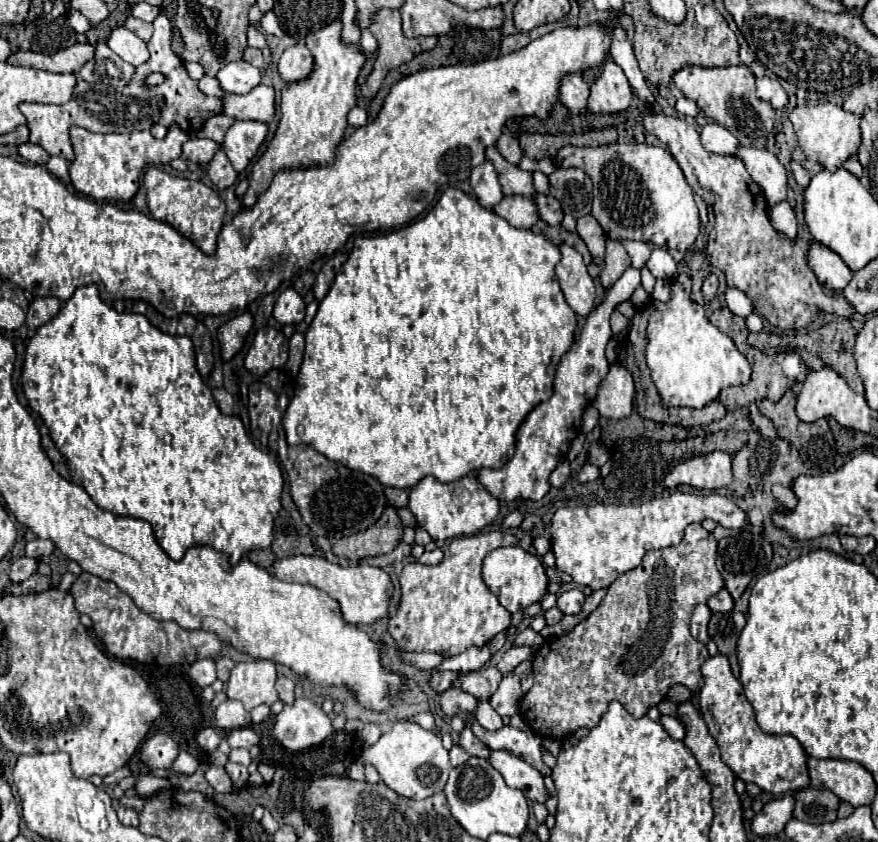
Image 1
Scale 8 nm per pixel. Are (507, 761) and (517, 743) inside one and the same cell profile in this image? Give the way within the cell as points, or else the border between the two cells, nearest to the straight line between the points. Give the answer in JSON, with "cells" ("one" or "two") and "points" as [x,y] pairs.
{"cells":"two","points":[[489,749],[509,750],[509,752],[513,752],[519,758],[523,758],[527,764],[531,764],[533,768],[536,768],[544,776]]}

